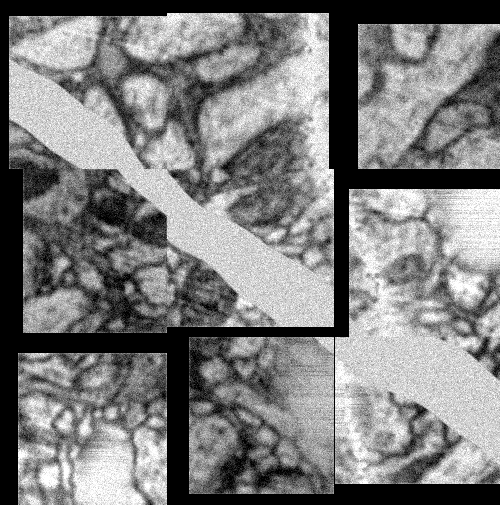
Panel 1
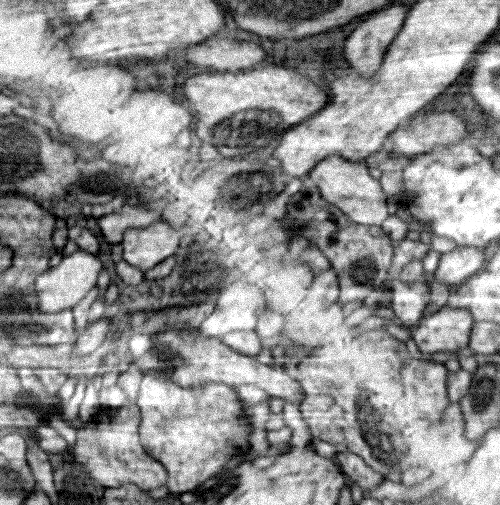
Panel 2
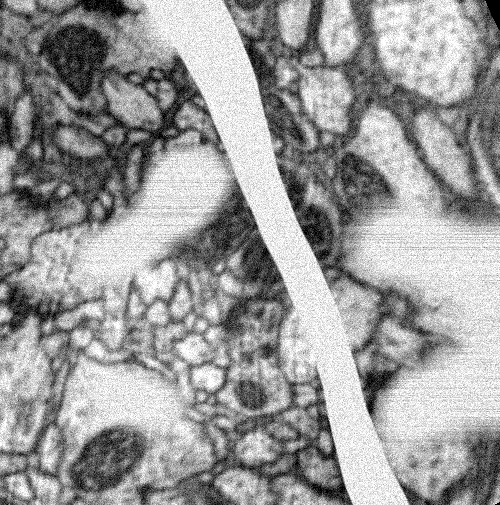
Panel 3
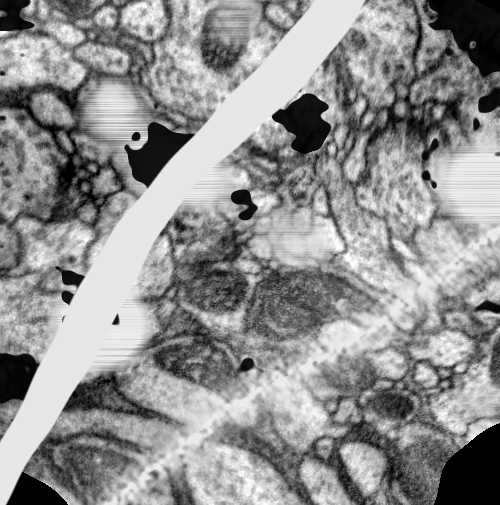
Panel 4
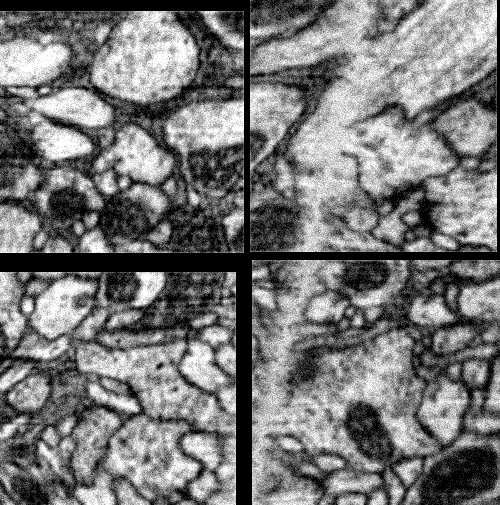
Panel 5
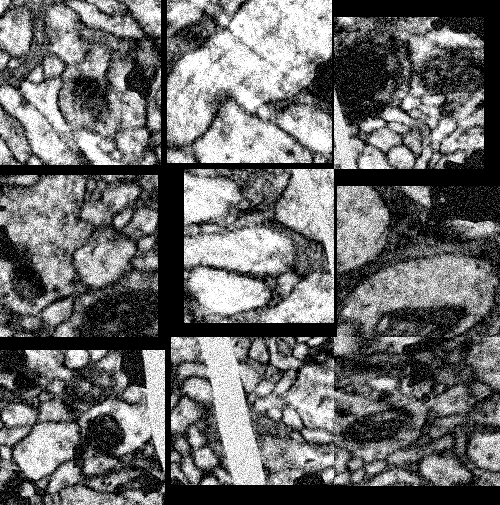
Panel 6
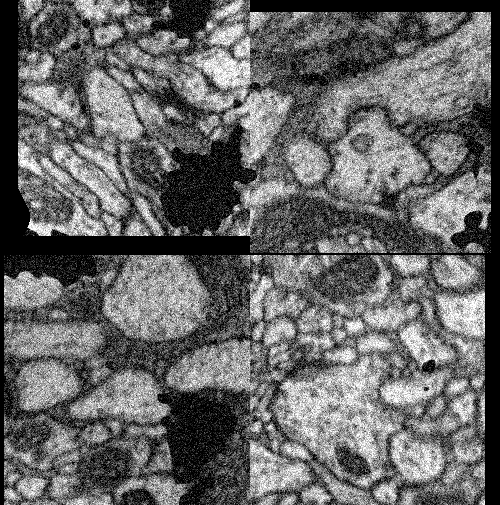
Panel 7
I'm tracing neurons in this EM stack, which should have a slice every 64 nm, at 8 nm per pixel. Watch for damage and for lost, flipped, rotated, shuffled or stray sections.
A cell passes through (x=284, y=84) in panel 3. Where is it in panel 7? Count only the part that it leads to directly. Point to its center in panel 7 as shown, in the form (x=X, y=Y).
(x=94, y=433)

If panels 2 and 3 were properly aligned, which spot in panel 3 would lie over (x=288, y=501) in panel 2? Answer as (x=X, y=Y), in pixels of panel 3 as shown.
(x=0, y=392)

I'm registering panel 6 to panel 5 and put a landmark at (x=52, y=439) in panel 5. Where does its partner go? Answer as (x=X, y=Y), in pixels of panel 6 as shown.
(x=44, y=75)

